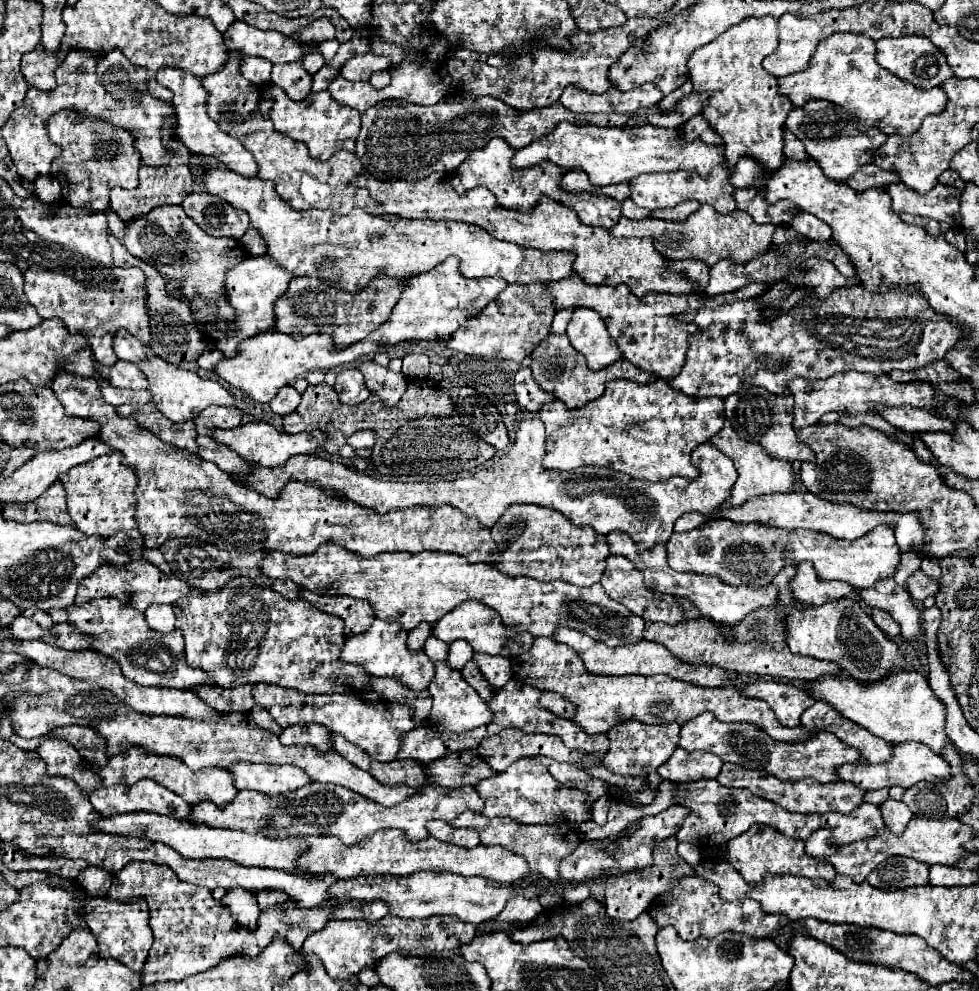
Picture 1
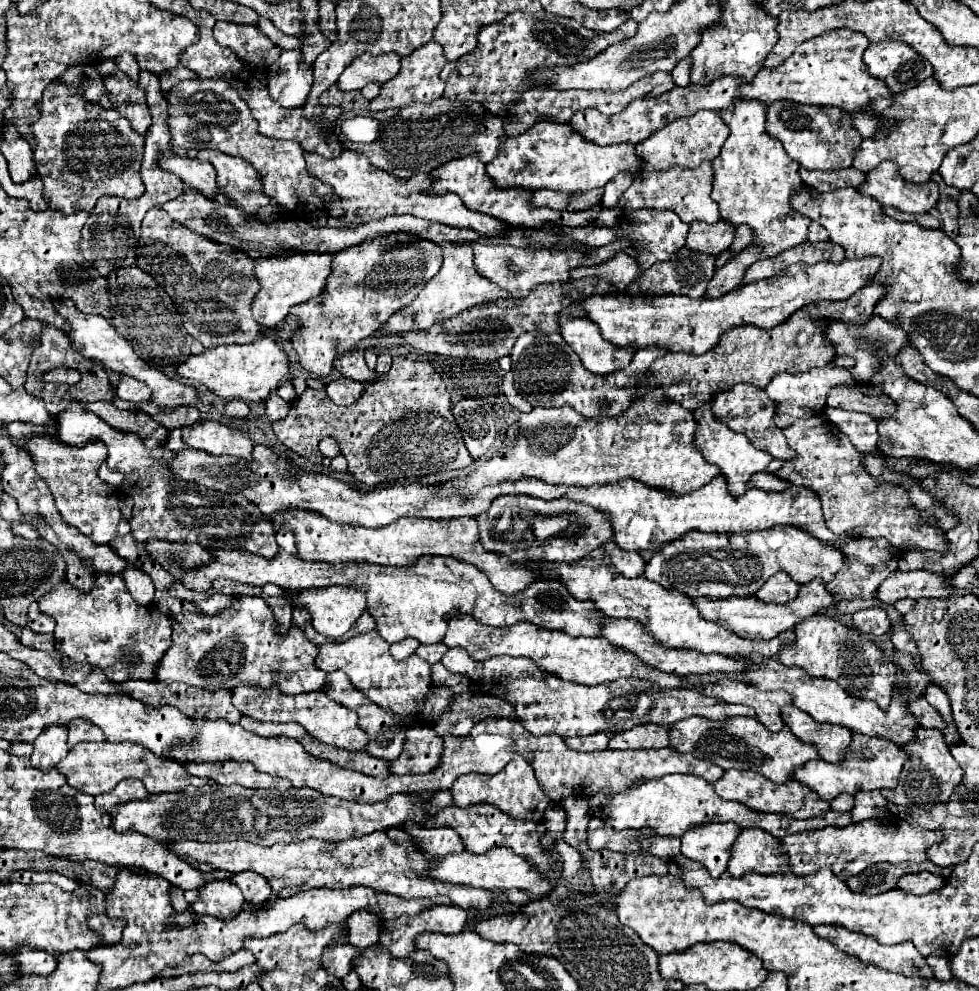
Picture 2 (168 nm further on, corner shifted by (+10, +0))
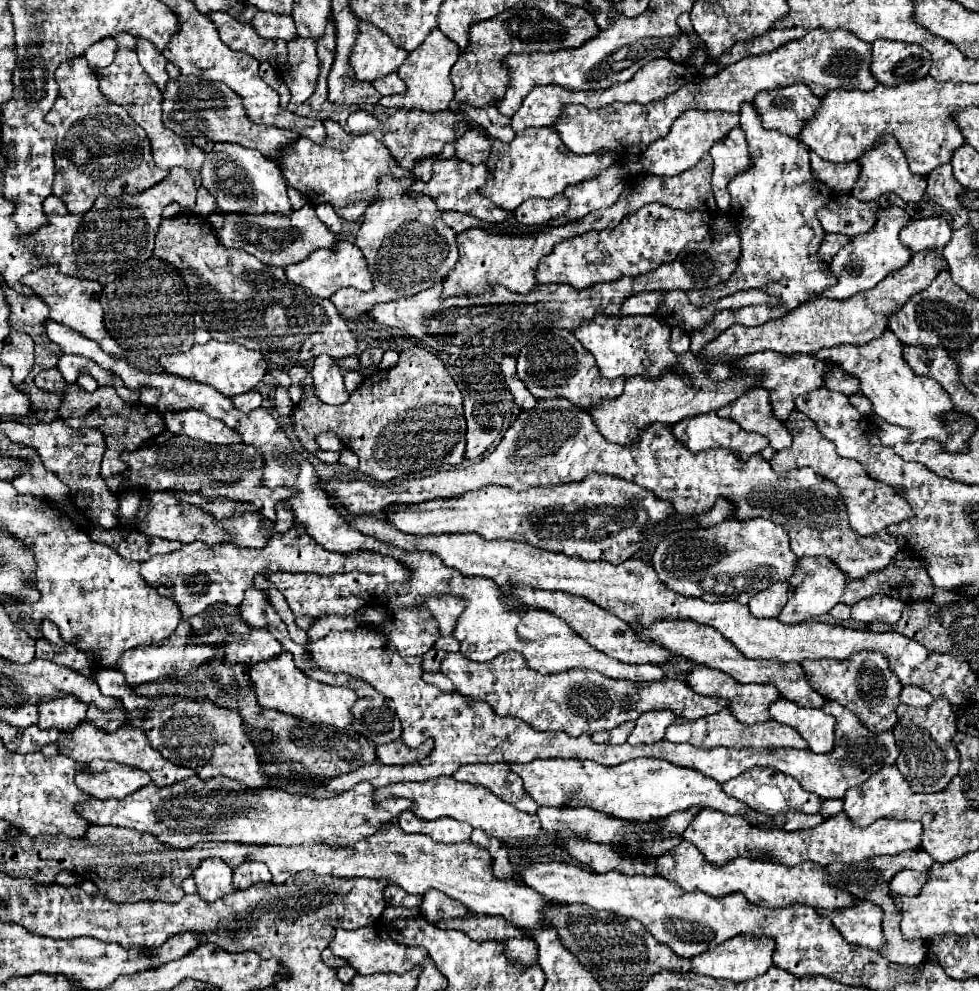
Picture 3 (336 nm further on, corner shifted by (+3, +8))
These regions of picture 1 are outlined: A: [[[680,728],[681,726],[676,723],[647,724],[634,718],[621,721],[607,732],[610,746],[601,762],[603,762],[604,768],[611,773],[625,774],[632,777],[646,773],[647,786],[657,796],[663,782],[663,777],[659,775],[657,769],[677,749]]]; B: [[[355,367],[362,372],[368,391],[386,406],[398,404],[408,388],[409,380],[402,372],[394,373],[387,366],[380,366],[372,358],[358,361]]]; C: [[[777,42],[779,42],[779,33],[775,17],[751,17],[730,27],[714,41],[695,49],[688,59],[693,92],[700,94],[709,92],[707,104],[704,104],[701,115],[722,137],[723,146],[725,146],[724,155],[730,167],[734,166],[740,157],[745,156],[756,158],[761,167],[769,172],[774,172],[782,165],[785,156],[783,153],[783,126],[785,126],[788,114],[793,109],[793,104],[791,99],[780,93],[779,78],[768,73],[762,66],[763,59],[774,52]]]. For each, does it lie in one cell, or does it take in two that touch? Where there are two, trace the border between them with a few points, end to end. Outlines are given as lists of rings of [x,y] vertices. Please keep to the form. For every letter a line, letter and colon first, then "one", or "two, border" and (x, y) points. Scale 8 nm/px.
A: one
B: one
C: one

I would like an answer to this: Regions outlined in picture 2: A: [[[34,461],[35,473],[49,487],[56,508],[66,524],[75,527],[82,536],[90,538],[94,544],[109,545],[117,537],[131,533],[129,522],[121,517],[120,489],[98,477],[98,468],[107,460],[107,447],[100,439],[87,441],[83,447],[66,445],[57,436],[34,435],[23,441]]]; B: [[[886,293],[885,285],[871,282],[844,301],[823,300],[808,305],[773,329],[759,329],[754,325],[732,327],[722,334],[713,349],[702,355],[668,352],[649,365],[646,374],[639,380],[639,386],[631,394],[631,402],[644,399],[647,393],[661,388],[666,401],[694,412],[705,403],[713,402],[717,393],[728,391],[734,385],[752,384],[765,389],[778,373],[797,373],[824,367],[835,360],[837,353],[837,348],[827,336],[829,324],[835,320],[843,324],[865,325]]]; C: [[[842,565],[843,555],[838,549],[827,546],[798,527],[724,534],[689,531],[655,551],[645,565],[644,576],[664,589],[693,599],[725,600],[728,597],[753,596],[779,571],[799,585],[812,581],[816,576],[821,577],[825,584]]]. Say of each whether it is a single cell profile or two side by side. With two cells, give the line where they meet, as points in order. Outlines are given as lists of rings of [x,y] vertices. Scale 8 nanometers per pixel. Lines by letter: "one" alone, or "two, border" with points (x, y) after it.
A: one
B: one
C: one

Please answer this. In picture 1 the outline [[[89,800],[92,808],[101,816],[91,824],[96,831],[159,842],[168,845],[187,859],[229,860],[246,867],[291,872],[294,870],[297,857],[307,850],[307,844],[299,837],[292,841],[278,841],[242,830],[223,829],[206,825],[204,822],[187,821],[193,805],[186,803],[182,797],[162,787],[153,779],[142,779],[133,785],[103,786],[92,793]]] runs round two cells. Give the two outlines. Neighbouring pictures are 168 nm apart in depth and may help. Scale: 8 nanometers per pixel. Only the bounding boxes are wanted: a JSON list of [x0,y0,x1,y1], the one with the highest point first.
[[89,779,192,820],[91,811,307,872]]

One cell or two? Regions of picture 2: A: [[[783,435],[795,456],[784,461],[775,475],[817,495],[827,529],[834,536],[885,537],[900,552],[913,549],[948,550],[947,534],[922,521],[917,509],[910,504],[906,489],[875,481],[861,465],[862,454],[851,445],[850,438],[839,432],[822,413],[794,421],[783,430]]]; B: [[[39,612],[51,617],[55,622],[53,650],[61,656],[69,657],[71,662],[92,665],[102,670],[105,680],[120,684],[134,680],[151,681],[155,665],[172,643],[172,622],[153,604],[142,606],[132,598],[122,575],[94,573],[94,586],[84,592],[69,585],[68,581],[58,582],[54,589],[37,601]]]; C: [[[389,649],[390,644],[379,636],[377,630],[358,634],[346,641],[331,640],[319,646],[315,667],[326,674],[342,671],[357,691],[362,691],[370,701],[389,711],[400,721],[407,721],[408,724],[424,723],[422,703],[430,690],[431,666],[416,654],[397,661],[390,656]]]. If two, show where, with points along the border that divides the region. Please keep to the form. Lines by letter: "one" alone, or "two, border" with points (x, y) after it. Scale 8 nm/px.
A: one
B: one
C: one

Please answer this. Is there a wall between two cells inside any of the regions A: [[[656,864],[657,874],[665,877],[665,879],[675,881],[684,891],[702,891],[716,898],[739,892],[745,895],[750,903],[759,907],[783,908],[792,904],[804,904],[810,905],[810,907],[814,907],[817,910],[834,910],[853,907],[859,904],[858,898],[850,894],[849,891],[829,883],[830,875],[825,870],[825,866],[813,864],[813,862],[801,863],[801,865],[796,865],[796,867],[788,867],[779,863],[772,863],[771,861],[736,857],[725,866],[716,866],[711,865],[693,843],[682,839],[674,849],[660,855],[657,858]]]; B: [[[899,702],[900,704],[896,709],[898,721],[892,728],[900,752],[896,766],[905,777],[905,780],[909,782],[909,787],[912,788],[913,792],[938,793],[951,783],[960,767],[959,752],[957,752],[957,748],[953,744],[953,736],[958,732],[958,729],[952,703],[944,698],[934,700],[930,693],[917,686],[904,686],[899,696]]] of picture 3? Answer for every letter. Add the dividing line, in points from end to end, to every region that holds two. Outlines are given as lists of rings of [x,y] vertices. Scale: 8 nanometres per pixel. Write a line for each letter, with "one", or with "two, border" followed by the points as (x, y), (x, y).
A: one
B: two, border (934, 700), (927, 706), (920, 707), (903, 702), (900, 703)

